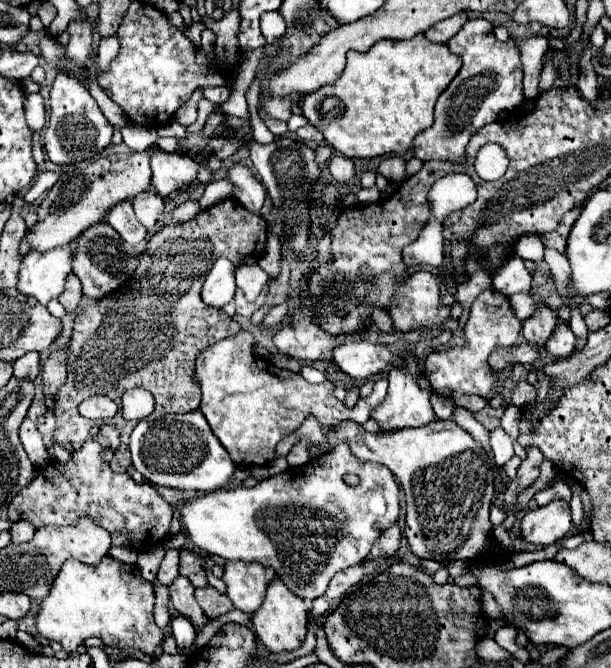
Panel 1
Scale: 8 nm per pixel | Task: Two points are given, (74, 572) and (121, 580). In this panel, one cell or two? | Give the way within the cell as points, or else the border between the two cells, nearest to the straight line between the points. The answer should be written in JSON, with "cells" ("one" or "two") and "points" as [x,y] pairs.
{"cells":"one","points":[[85,590]]}

